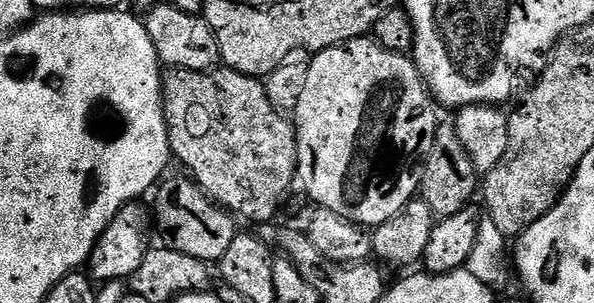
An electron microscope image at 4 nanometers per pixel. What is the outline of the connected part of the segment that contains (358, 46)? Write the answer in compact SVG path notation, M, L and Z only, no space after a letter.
M372 36L357 37L354 41L348 41L342 45L324 49L321 53L312 54L307 71L307 83L303 86L303 95L299 95L299 103L295 110L297 177L300 184L301 181L305 184L305 193L314 201L312 204L327 211L335 211L335 215L343 215L343 219L362 227L376 227L387 223L387 219L395 219L395 215L399 215L399 211L403 211L407 202L418 196L421 172L425 161L431 155L439 132L437 109L439 110L438 102L426 87L425 80L421 78L421 72L417 70L417 64L413 62L412 56L387 51L377 44Z

